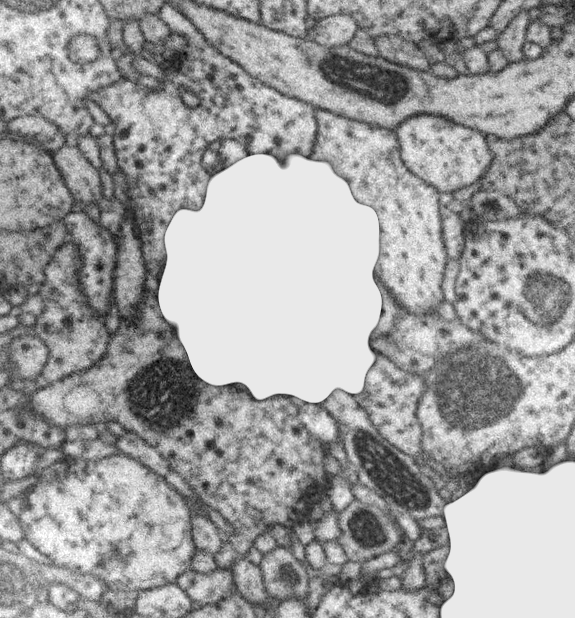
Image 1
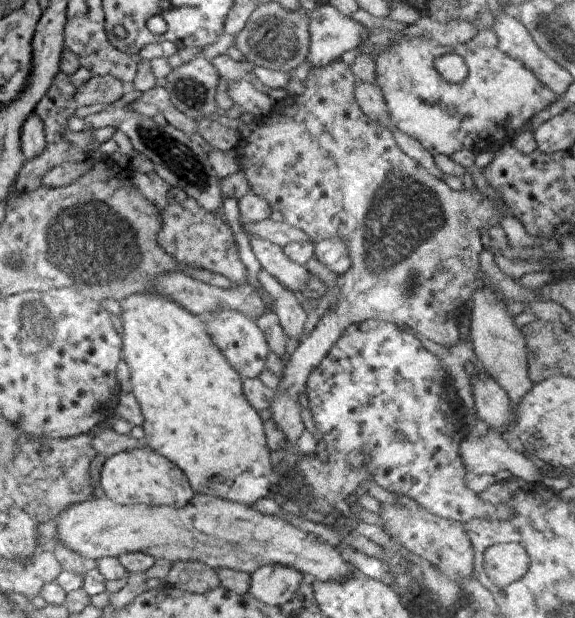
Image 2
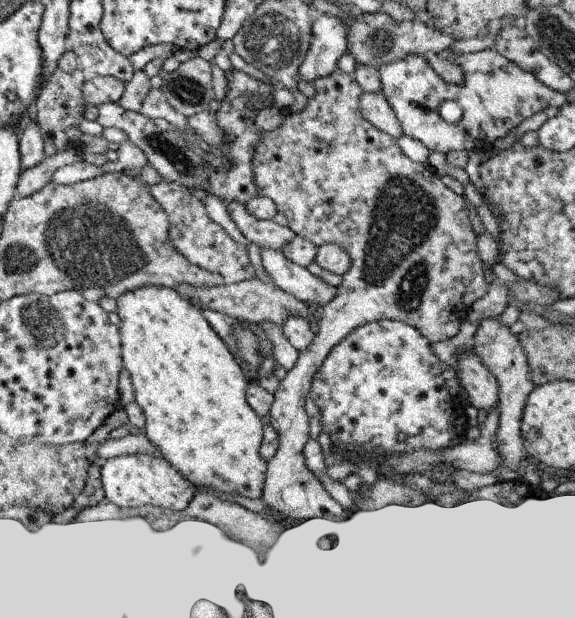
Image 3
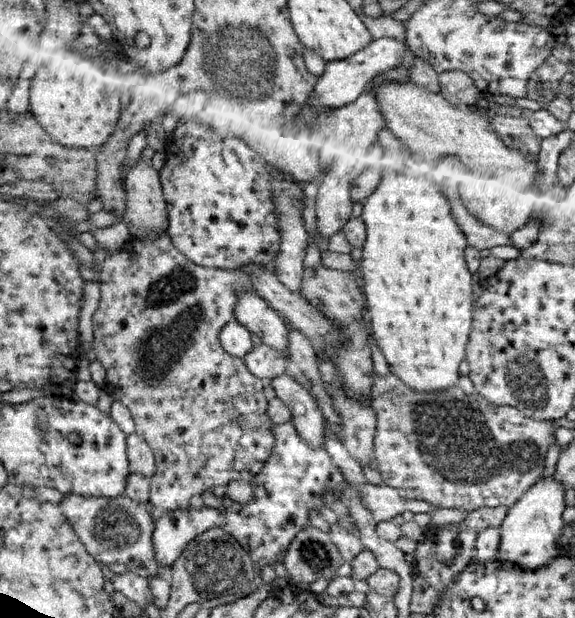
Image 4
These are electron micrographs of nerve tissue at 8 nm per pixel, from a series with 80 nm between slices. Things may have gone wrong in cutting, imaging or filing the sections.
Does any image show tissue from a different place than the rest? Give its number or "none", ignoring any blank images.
none

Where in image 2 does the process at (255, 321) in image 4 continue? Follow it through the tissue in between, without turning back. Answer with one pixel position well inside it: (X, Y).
(292, 276)

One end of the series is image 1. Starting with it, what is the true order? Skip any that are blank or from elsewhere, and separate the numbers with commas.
1, 2, 3, 4

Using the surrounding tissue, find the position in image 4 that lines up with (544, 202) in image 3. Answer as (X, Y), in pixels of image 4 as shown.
(17, 321)

